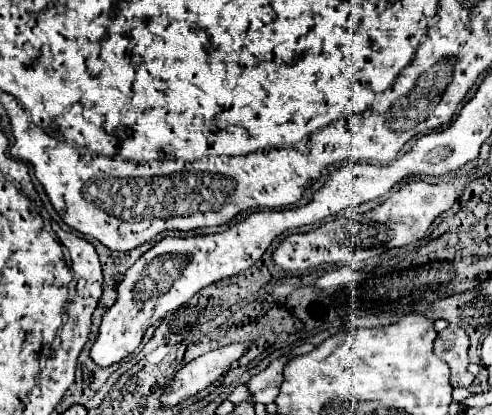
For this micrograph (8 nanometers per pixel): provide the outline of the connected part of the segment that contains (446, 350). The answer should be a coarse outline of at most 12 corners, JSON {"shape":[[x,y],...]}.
{"shape":[[456,325],[438,333],[434,353],[448,363],[452,387],[470,387],[468,335]]}

